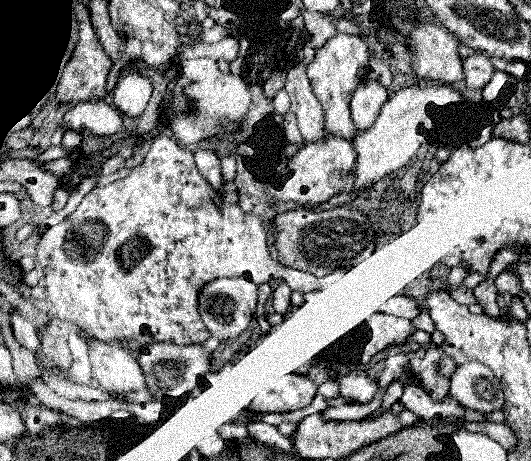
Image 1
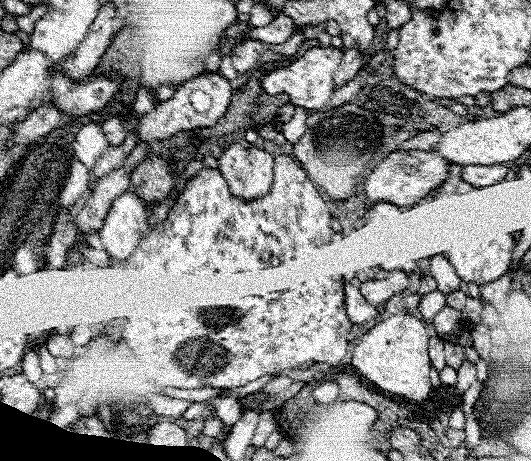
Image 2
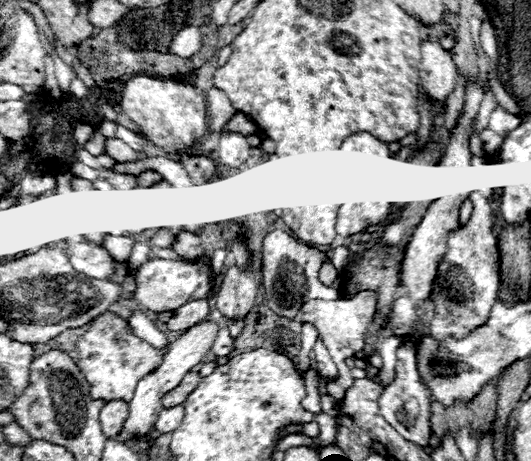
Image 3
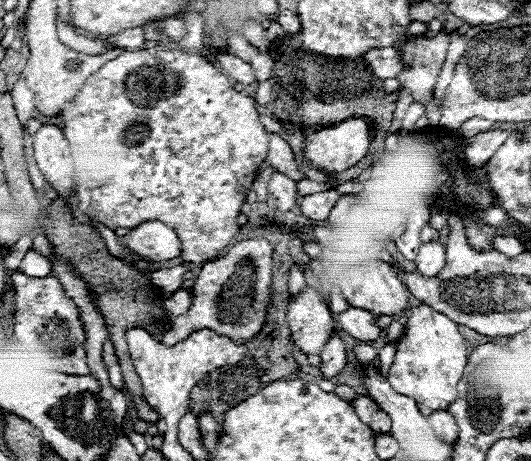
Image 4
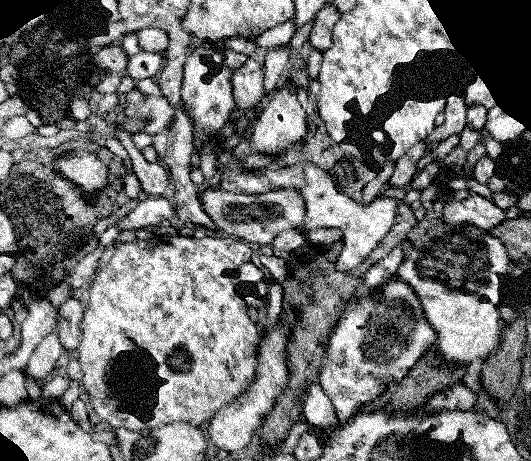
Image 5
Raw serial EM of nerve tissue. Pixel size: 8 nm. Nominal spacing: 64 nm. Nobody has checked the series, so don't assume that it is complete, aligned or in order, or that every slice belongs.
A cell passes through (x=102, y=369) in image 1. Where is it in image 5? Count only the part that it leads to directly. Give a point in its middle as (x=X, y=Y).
(x=233, y=428)

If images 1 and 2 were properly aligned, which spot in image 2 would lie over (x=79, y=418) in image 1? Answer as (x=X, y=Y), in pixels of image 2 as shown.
(x=53, y=222)

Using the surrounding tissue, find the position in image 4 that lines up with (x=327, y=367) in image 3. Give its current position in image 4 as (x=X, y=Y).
(x=189, y=428)

